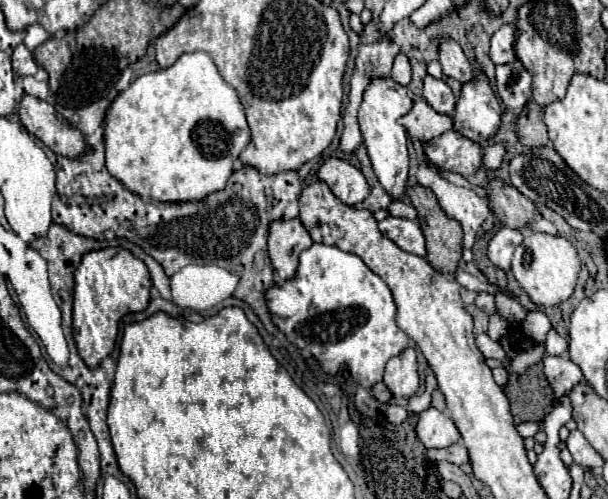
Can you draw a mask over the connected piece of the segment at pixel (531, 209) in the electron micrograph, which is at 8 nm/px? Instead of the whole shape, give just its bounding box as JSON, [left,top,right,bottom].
[488,179,538,229]

